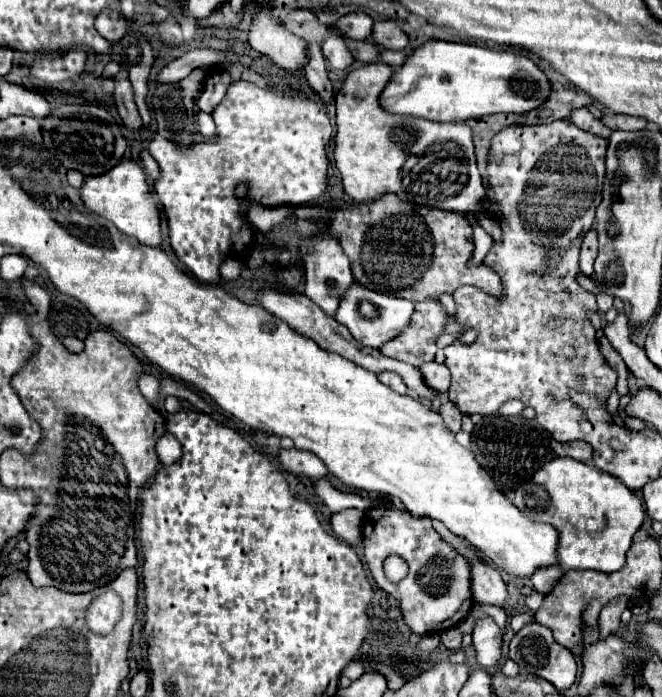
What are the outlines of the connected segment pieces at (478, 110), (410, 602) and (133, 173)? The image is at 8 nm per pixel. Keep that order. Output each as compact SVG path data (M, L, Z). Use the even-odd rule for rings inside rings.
M430 40L416 48L404 66L394 72L386 92L380 96L380 104L390 114L418 116L434 122L466 122L498 112L530 112L540 108L548 100L548 94L548 78L536 64L518 64L512 52Z
M378 504L366 512L362 544L376 584L400 600L404 620L416 634L440 634L452 626L458 626L468 616L472 608L470 566L448 544L444 544L430 522L416 520L400 508ZM390 554L404 558L408 564L408 574L400 582L390 582L384 574L384 560ZM434 572L440 574L434 576Z
M126 160L102 176L84 178L84 186L80 188L80 192L86 208L110 220L120 232L138 238L140 244L146 244L146 246L162 244L158 202L152 202L152 184L140 164Z

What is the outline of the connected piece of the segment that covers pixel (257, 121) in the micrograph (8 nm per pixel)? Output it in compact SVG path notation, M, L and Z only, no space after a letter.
M234 82L222 104L216 106L212 114L216 122L216 140L206 140L204 144L194 144L192 148L182 150L180 146L156 136L150 142L150 154L160 166L160 180L156 182L156 194L164 206L170 230L172 248L182 264L204 284L218 284L218 268L226 254L232 250L232 234L244 226L242 206L250 204L250 198L238 200L234 191L238 184L247 184L257 191L253 204L265 207L305 206L310 200L318 198L326 190L326 172L328 172L328 142L332 136L330 120L324 112L320 100L308 98L304 92L284 92L284 88L258 88L250 82Z

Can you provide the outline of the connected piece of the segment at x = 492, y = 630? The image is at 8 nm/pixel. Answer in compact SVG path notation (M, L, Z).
M492 618L476 620L472 638L474 638L478 664L484 668L496 666L502 654L502 630L496 626L496 622Z

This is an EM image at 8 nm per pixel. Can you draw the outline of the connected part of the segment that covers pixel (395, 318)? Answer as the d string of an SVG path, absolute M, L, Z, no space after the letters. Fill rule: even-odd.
M354 282L352 288L348 288L348 296L344 296L344 300L340 300L340 308L334 318L340 324L344 324L360 344L364 344L368 348L378 348L380 344L398 336L398 332L410 322L412 312L414 312L412 302L372 292L372 290L364 288L362 284Z

